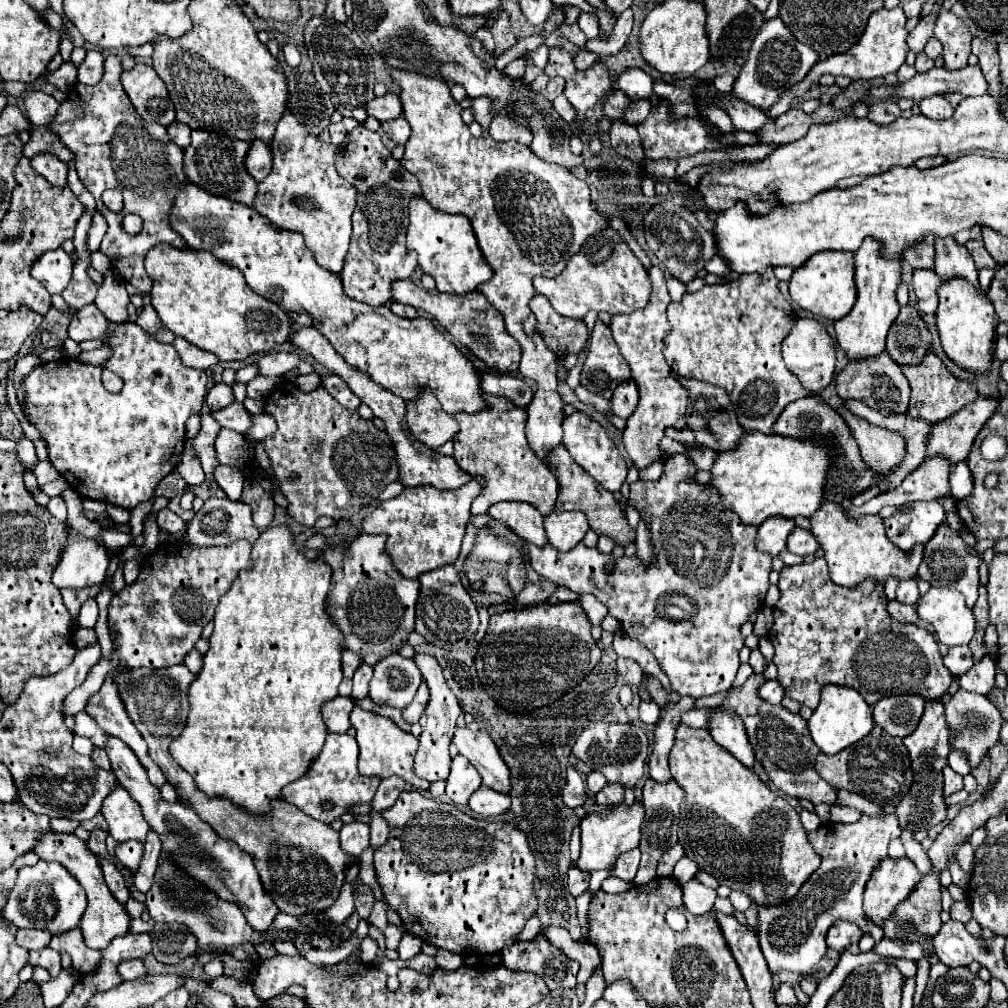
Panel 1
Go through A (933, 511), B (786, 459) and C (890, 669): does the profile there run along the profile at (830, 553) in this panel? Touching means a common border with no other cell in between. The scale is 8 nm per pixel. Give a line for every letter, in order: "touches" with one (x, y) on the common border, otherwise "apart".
A: touches (896, 544)
B: touches (818, 508)
C: touches (847, 587)

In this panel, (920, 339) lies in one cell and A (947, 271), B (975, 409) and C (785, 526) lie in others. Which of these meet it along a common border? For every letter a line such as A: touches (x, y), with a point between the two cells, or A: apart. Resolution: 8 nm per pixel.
A: apart
B: apart
C: apart

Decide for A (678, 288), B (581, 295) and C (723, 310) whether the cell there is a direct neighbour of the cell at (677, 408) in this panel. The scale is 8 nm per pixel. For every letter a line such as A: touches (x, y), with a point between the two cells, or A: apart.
A: touches (668, 291)
B: touches (648, 297)
C: touches (663, 342)

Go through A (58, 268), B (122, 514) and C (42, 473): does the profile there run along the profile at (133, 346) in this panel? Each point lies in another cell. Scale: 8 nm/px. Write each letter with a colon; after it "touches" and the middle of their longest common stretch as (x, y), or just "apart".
A: apart
B: touches (118, 506)
C: touches (54, 466)

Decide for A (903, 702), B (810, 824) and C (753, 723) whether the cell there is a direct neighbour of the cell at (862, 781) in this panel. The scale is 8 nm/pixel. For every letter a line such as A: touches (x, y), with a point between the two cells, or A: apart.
A: touches (887, 732)
B: apart
C: touches (820, 775)

